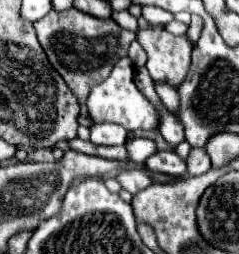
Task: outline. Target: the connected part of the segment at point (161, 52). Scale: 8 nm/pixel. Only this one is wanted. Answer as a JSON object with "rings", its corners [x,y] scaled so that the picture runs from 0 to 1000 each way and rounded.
{"rings":[[[649,102],[582,118],[573,157],[623,220],[615,276],[649,323],[690,323],[732,346],[766,331],[799,252],[799,173],[782,142],[724,142],[690,110]]]}

